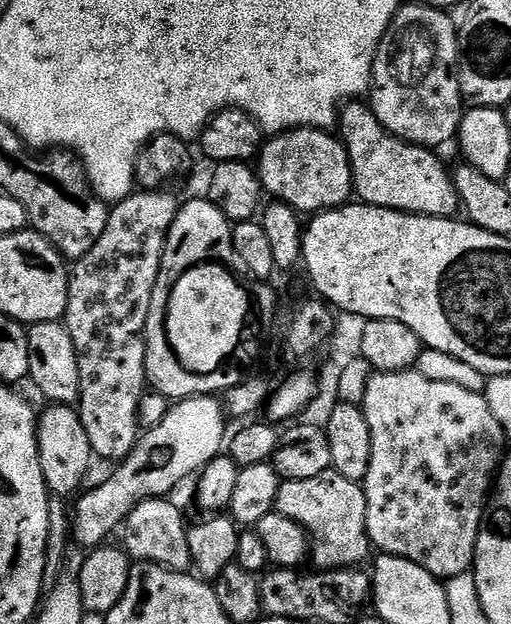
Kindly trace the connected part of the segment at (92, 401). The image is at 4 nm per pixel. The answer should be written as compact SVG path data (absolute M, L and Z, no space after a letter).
M137 191L118 201L109 210L107 227L99 235L99 243L83 255L69 274L69 298L67 311L63 318L65 330L75 343L75 359L79 363L80 398L75 406L91 439L94 458L112 463L124 461L125 456L133 450L139 434L139 403L147 392L145 380L145 324L151 311L151 295L159 279L159 267L163 263L163 251L171 223L182 206L180 200L170 191Z

